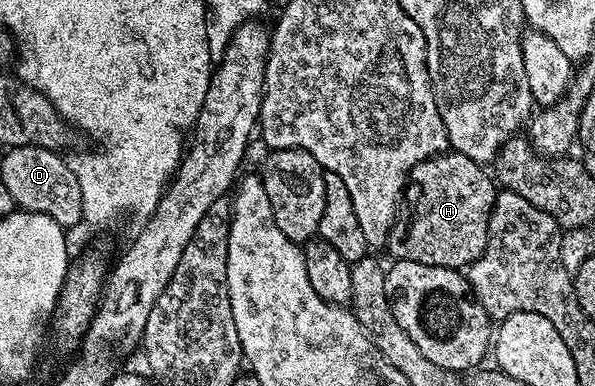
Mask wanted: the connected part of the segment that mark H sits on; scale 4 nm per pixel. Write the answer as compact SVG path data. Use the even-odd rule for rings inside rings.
M445 151L436 157L419 161L408 173L396 222L388 232L387 252L392 252L391 256L398 261L467 270L480 258L482 251L486 251L490 215L496 205L498 185L490 173L488 178L487 172L489 170L485 166L455 151Z

